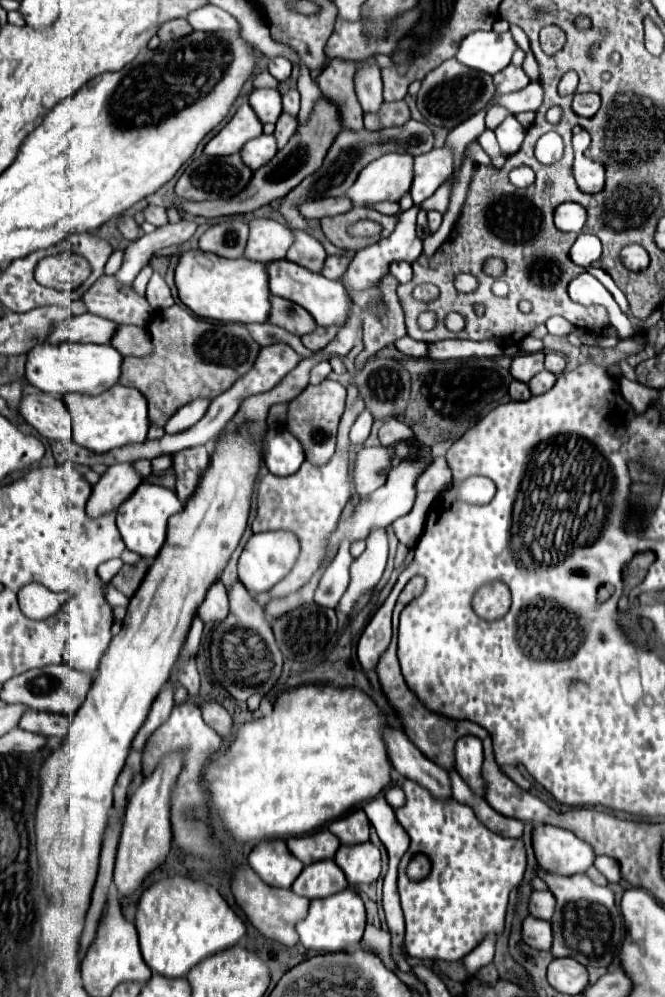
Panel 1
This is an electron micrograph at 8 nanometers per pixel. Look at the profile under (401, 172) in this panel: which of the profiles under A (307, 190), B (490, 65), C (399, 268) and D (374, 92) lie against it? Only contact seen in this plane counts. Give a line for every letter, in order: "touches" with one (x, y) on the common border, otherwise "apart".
A: touches (373, 160)
B: apart
C: apart
D: apart

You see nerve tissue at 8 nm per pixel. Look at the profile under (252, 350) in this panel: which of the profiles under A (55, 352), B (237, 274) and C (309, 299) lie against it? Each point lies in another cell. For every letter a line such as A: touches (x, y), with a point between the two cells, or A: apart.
A: touches (120, 370)
B: touches (225, 321)
C: apart

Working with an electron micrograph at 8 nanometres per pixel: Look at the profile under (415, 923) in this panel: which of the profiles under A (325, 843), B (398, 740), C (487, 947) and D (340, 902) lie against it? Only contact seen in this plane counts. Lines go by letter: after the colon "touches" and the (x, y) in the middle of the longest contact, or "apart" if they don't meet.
A: apart
B: touches (426, 789)
C: touches (479, 942)
D: apart

